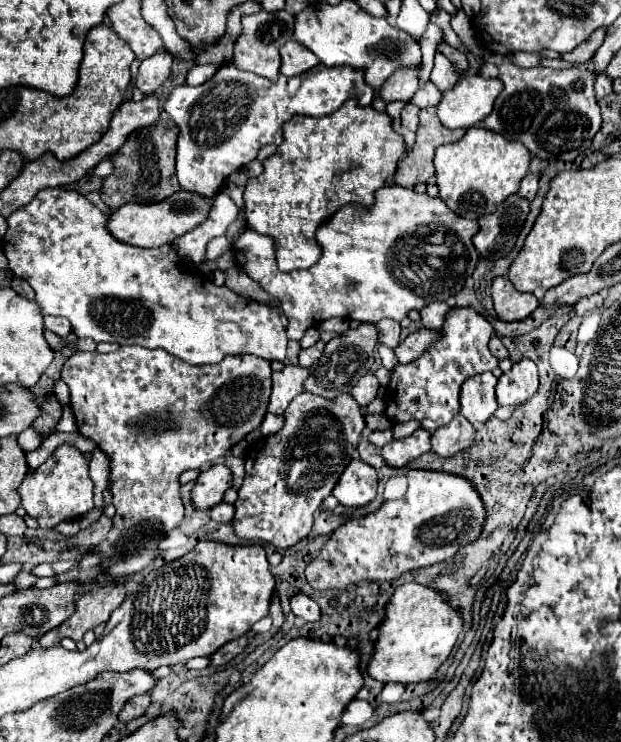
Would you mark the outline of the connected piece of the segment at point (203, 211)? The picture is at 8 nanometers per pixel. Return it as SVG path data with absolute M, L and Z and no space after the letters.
M181 189L181 191L173 193L171 197L159 201L159 203L153 203L153 205L127 203L127 205L119 207L109 217L107 227L109 227L111 235L121 239L123 243L137 245L137 247L159 247L159 245L165 245L165 243L173 243L183 233L201 225L207 219L211 207L213 205L211 205L209 197L203 197L199 193L191 193L191 191Z

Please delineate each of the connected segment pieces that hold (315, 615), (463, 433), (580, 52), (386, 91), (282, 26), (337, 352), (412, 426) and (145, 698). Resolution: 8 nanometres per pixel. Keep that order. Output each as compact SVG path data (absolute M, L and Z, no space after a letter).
M301 591L291 597L291 611L301 621L319 621L319 617L321 617L319 605L309 595L305 595Z
M455 415L451 423L439 427L431 435L433 451L439 457L451 457L453 453L459 453L469 445L473 445L473 441L475 441L475 429L463 415Z
M597 29L587 41L583 41L583 45L579 45L575 51L571 53L561 53L561 59L569 61L571 65L577 65L577 63L587 63L591 59L591 53L595 53L595 49L599 47L599 41L603 41L603 29Z
M399 67L381 87L381 99L387 101L411 101L413 93L419 89L419 67Z
M275 11L275 13L255 13L255 15L245 15L241 19L243 31L237 37L237 41L233 43L233 59L231 63L237 69L245 69L251 71L259 77L267 77L269 81L277 81L279 77L279 67L281 67L281 57L279 57L279 47L285 45L291 39L291 25L293 23L293 15L287 11Z
M363 323L357 329L347 329L343 335L333 337L327 345L323 355L309 367L309 377L303 387L307 393L313 395L321 395L327 399L335 399L341 393L351 393L353 385L359 381L359 377L363 377L363 373L369 373L371 365L373 365L373 349L377 345L377 333L375 333L375 325L371 323Z
M407 421L407 423L397 423L395 427L393 427L393 437L395 439L403 439L403 437L407 437L407 435L411 435L415 429L419 429L421 427L421 421Z
M143 693L143 695L133 697L133 699L127 701L125 707L121 709L121 713L119 713L119 721L129 723L129 721L141 717L141 715L147 711L149 705L151 705L151 695L149 695L149 693Z

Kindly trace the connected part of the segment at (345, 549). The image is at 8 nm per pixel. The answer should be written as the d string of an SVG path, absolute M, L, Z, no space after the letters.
M411 469L407 473L407 481L409 487L403 499L383 501L383 505L377 511L359 519L351 519L333 531L333 535L321 549L319 557L315 557L305 569L311 587L325 591L325 589L347 589L349 583L359 583L361 579L393 581L401 577L405 571L429 567L433 563L453 557L459 547L479 537L479 533L483 531L485 509L479 493L475 493L475 487L467 479L455 477L451 473Z

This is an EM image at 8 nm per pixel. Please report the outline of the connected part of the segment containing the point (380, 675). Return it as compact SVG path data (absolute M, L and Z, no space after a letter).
M417 583L399 585L385 603L385 617L379 625L379 637L375 639L375 653L367 665L367 673L381 683L395 681L409 685L429 681L449 657L461 631L463 619L459 611L451 609L439 591Z

